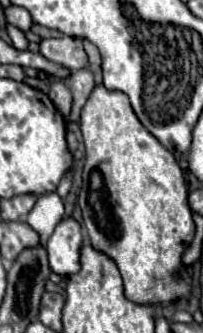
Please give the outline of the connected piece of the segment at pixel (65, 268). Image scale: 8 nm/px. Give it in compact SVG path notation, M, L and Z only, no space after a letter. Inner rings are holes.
M66 218L56 226L56 230L46 242L48 262L54 274L72 276L80 270L78 252L82 242L84 238L82 238L80 224L74 218Z

